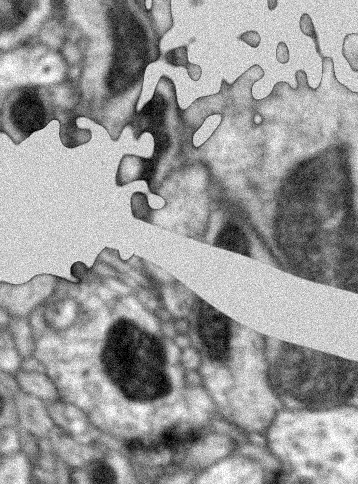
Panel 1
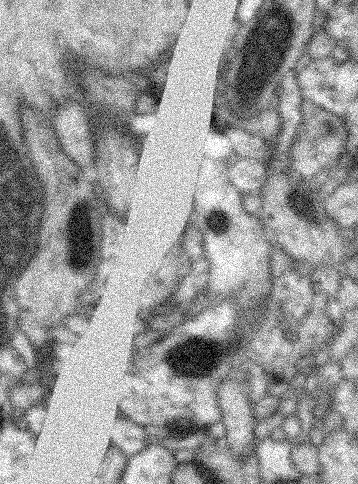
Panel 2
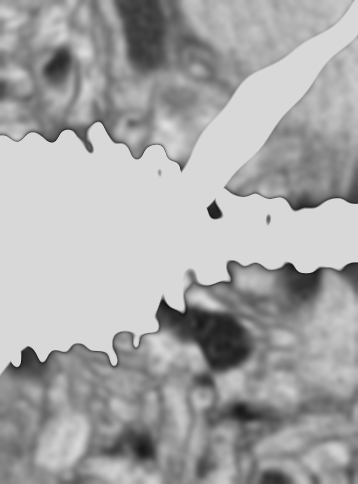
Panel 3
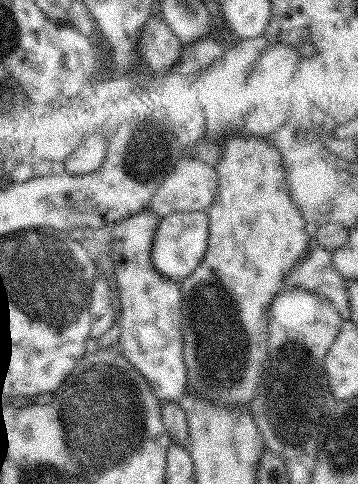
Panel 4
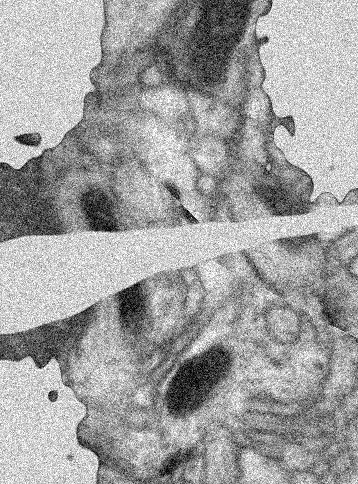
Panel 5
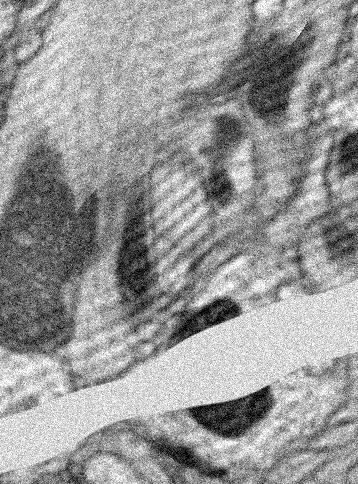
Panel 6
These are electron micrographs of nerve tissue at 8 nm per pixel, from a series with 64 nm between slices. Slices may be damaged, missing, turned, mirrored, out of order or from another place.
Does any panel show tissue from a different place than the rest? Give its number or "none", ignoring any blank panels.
4

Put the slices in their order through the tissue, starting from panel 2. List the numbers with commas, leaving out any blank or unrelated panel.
2, 5, 3, 6, 1

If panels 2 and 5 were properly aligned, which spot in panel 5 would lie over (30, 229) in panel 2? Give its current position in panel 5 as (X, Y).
(39, 208)

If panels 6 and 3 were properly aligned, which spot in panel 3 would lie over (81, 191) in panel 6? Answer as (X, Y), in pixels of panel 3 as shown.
(339, 188)

